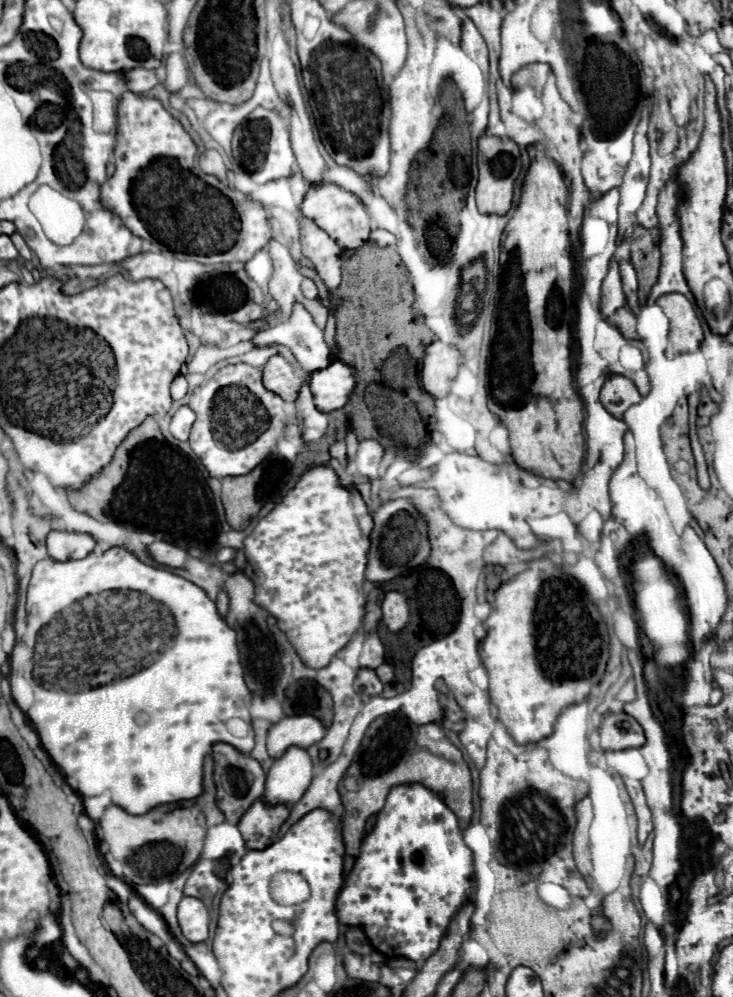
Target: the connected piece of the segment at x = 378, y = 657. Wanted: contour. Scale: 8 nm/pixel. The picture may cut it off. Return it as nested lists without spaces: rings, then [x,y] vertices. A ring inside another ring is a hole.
[[[366,634],[362,656],[360,656],[360,668],[378,668],[382,664],[382,656],[384,656],[384,646],[378,640],[378,636]]]

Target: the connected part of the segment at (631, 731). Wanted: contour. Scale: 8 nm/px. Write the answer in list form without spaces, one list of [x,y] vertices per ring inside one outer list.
[[[626,712],[604,716],[600,724],[602,750],[638,748],[642,744],[644,744],[644,730],[632,716],[628,716]]]

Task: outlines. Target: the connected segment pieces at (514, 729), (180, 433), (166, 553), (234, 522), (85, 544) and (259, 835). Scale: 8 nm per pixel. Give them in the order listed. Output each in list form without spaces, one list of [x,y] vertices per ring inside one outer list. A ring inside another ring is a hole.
[[[550,556],[528,562],[528,568],[500,584],[494,596],[492,612],[484,622],[486,638],[480,642],[480,658],[490,676],[488,692],[492,704],[498,708],[498,720],[506,726],[510,736],[518,744],[538,742],[552,734],[554,722],[566,706],[586,700],[590,688],[600,682],[608,648],[602,646],[596,622],[588,610],[586,594],[582,596],[578,582],[570,578],[560,564],[552,562]]]
[[[180,406],[176,410],[176,414],[172,416],[172,422],[170,422],[172,436],[178,440],[188,440],[188,434],[192,430],[194,420],[196,420],[196,414],[188,406]]]
[[[154,542],[148,546],[148,552],[156,562],[172,568],[184,568],[188,560],[188,552],[184,552],[180,546],[174,546],[170,542]]]
[[[256,468],[248,476],[234,476],[222,480],[222,504],[226,520],[234,530],[246,530],[250,520],[258,516],[260,504],[256,500],[256,484],[262,470]]]
[[[52,530],[46,536],[46,546],[48,546],[48,556],[60,562],[66,562],[72,558],[88,556],[94,550],[96,540],[92,538],[92,534],[86,534],[86,532]]]
[[[264,798],[256,800],[252,808],[248,808],[248,812],[238,822],[246,848],[262,850],[268,844],[272,844],[286,818],[288,818],[288,808],[284,804],[270,806],[266,804]]]

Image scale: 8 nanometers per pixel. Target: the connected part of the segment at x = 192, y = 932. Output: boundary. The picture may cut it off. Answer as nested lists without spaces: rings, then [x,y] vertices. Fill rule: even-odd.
[[[184,896],[178,904],[178,922],[180,922],[182,934],[190,942],[204,942],[208,938],[210,912],[202,900],[192,898],[192,896]]]

